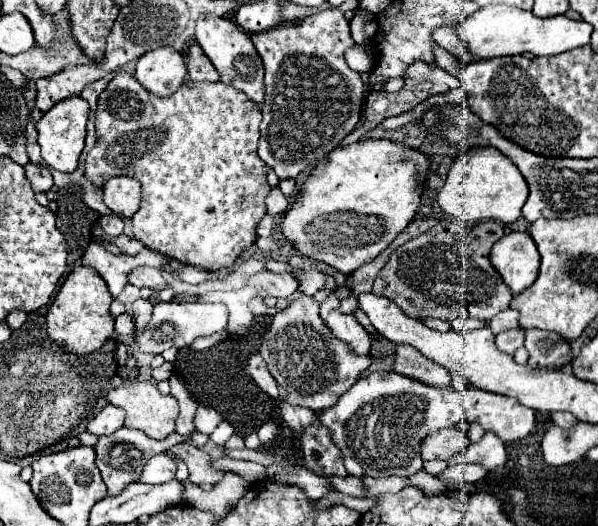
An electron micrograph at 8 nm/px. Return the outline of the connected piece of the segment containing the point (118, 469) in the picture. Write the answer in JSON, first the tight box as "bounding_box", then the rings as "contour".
{"bounding_box":[94,428,194,496],"contour":[[[120,428],[116,434],[112,436],[100,436],[98,444],[94,446],[96,448],[96,466],[100,468],[102,472],[102,478],[108,486],[108,496],[116,496],[120,494],[128,484],[132,482],[138,482],[142,470],[144,470],[144,464],[156,456],[156,454],[162,454],[162,452],[168,452],[174,444],[180,444],[180,442],[188,442],[192,438],[194,432],[190,434],[178,434],[178,432],[172,432],[168,438],[164,440],[152,440],[148,438],[144,432],[138,432],[138,430],[130,430],[130,428]]]}

